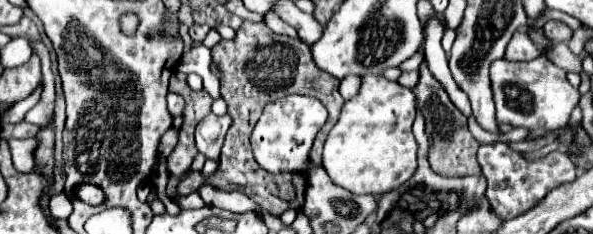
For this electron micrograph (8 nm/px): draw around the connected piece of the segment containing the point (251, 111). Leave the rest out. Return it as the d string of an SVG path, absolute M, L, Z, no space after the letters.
M243 21L243 25L237 29L235 39L231 41L219 41L213 49L213 59L219 63L223 77L221 77L221 95L227 103L229 115L233 119L223 149L221 149L221 159L217 171L209 177L203 179L199 171L187 173L181 183L179 183L179 195L189 195L197 191L199 185L209 183L217 189L223 191L241 191L247 197L251 197L255 203L259 203L261 209L265 209L271 215L281 215L287 209L299 209L303 205L303 193L305 193L305 179L301 175L285 173L285 179L277 179L275 175L263 171L251 153L251 131L261 117L261 109L267 101L273 101L277 97L285 97L291 93L301 93L301 95L311 95L317 97L329 111L329 119L323 125L323 129L317 133L317 139L311 149L311 159L315 163L321 163L321 151L323 143L331 131L331 127L337 123L341 109L345 105L345 99L339 95L339 79L329 77L323 69L317 69L309 45L305 45L299 39L289 39L275 35L269 31L267 25L263 23L251 23Z

